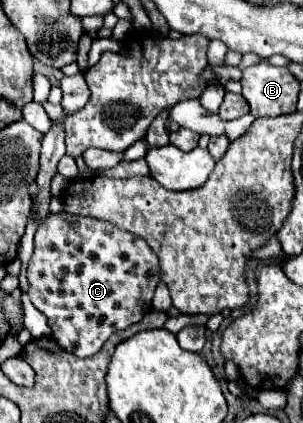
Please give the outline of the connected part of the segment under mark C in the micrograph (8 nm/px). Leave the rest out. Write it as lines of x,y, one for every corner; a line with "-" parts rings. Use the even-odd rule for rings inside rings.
50,214
34,236
34,254
28,262
28,294
32,304
48,318
48,326
52,330
52,338
66,352
86,358
94,356
104,342
116,330
124,330
144,318
152,310
152,296
160,282
160,262
154,250
136,234
116,228
110,222
92,218
92,216
76,216
76,214

